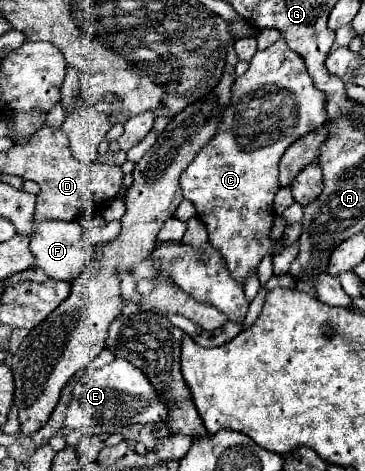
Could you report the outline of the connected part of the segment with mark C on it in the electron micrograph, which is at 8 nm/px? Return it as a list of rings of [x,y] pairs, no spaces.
[[[284,38],[274,42],[270,48],[256,52],[250,60],[250,68],[246,74],[238,76],[232,84],[232,100],[230,106],[224,110],[224,118],[218,122],[216,134],[212,140],[198,152],[198,156],[190,162],[184,170],[180,184],[184,198],[188,198],[198,212],[198,218],[208,230],[210,244],[220,248],[228,270],[240,280],[242,284],[258,272],[258,266],[264,256],[276,254],[282,248],[282,238],[270,238],[272,220],[274,220],[274,194],[278,192],[278,176],[276,176],[276,162],[282,158],[284,150],[298,140],[300,136],[318,130],[328,120],[324,110],[324,94],[314,88],[314,82],[306,70],[304,58],[292,52]]]

